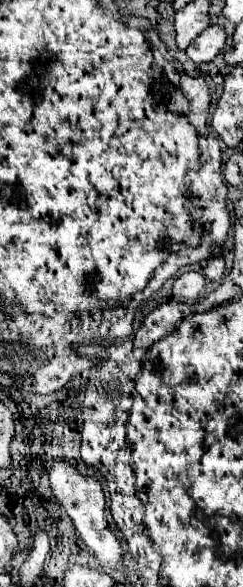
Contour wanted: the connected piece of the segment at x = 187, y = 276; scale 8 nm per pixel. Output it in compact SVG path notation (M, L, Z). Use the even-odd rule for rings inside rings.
M184 272L178 280L172 284L172 294L178 300L196 300L206 286L206 278L198 272Z

